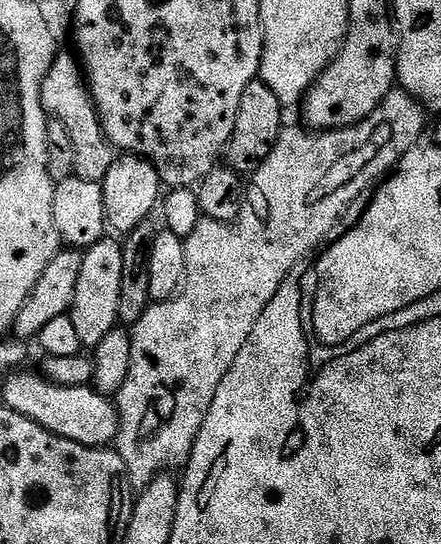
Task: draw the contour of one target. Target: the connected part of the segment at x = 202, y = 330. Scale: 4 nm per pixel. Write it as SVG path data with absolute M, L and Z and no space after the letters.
M396 87L373 110L369 117L366 117L364 121L359 121L356 125L346 125L343 129L329 129L326 131L308 131L306 128L303 128L303 130L284 127L279 130L279 138L275 140L275 146L269 151L267 158L262 161L258 169L250 174L249 180L251 182L249 180L246 182L243 206L240 207L235 220L228 223L214 221L211 217L203 217L193 227L193 231L185 239L185 271L187 275L183 278L183 284L179 292L169 301L156 301L148 305L145 315L141 315L139 322L130 330L131 362L129 363L129 375L117 394L117 408L119 411L117 451L127 468L126 480L132 490L141 491L154 477L160 476L162 469L159 468L162 465L175 465L178 461L180 464L186 462L187 458L191 456L191 448L195 445L195 436L201 431L201 423L205 423L205 415L213 403L213 395L217 395L217 387L221 387L221 379L225 379L229 367L233 367L233 363L237 359L241 347L245 347L257 319L263 314L265 307L273 299L273 295L277 295L277 291L287 274L308 255L314 254L332 236L333 230L338 226L340 217L346 214L350 206L364 196L380 178L390 174L403 153L409 151L409 147L413 147L413 143L423 134L425 128L423 116L425 116L423 106L414 97L410 97L408 93L403 92L402 88Z

